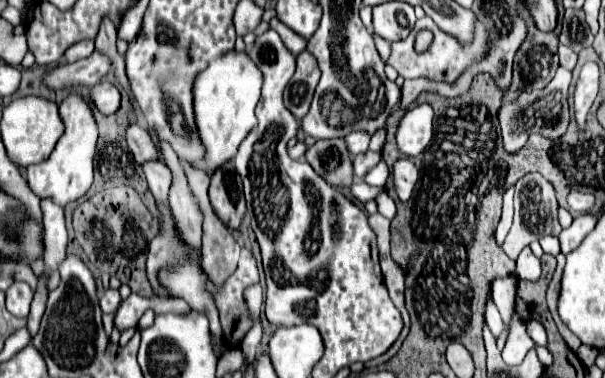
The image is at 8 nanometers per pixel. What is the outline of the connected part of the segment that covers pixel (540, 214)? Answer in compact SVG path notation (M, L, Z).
M531 172L527 176L523 176L517 182L517 190L515 190L515 218L513 218L513 226L503 242L503 250L509 258L513 258L513 244L515 242L527 242L529 234L535 234L535 238L541 238L545 234L551 236L559 236L561 226L557 220L557 198L555 198L555 188L549 180L545 180L539 172Z

